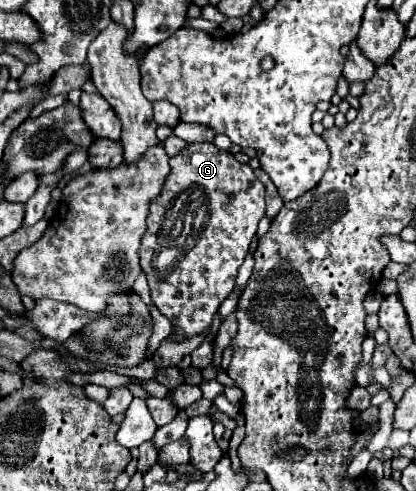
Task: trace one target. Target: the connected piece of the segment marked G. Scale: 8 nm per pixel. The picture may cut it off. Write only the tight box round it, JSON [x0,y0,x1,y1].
[139,142,265,338]

